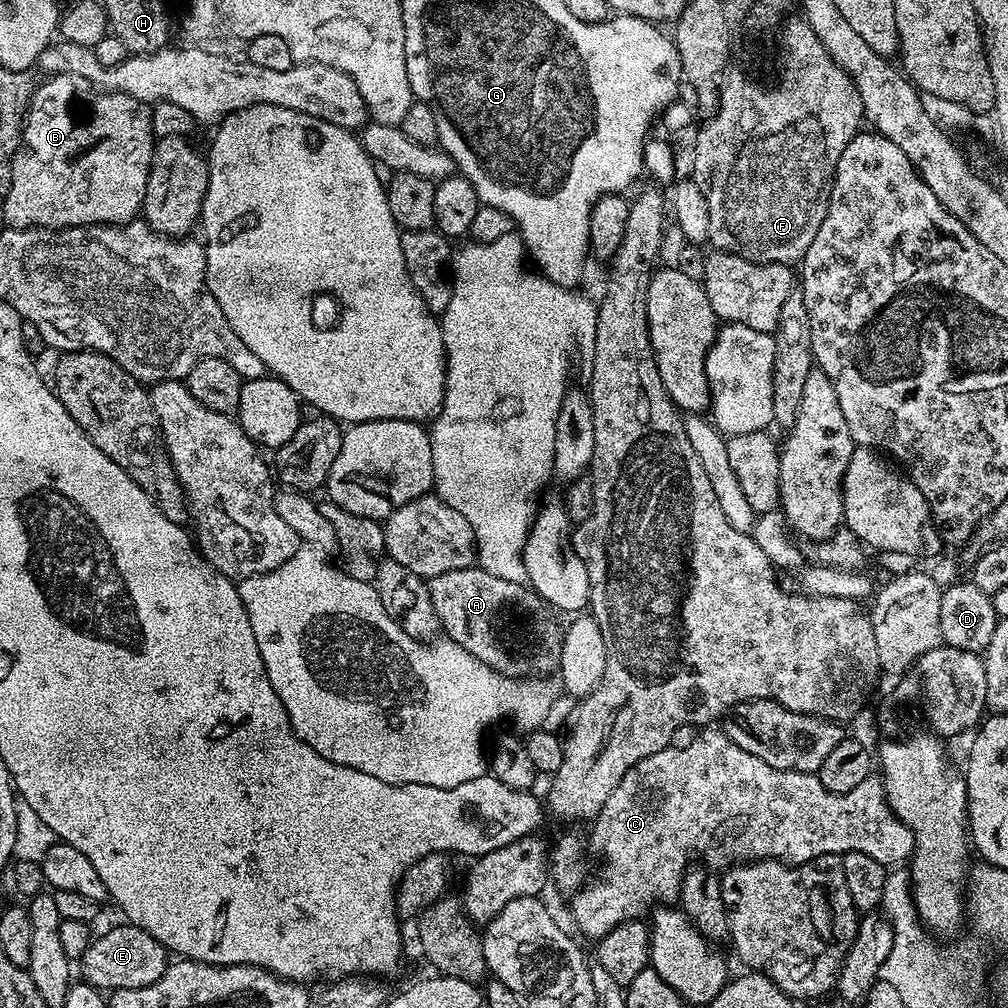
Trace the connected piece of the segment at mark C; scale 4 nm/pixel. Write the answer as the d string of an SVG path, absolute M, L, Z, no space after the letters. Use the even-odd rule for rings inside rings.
M704 730L701 732L704 733L697 740L690 741L685 748L669 746L663 748L658 754L634 765L618 787L612 791L606 806L596 817L594 821L596 829L593 830L592 836L597 854L604 859L604 881L593 892L581 891L575 897L577 900L572 904L572 916L576 919L577 926L586 935L601 938L610 934L619 924L625 924L627 920L639 920L647 917L648 907L651 904L672 904L675 900L677 903L682 896L684 876L693 867L694 862L703 862L712 870L728 870L737 864L758 860L774 860L789 866L799 866L813 863L821 858L840 858L845 852L870 854L870 858L874 858L874 862L885 866L900 866L911 861L912 854L916 851L916 838L912 831L892 812L892 807L888 805L888 796L884 793L884 781L879 775L868 776L866 782L862 782L862 786L856 786L854 790L849 792L831 792L826 790L826 786L822 786L819 775L810 772L787 772L786 770L778 770L774 766L766 766L766 762L762 762L762 758L754 758L754 754L746 754L746 750L742 750L742 746L730 742L730 738L723 730Z

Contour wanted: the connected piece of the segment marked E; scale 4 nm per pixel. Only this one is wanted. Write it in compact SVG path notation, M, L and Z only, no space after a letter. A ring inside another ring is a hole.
M123 922L117 928L93 939L82 961L83 979L101 990L118 988L146 988L164 977L170 965L170 953L146 930L131 922Z

